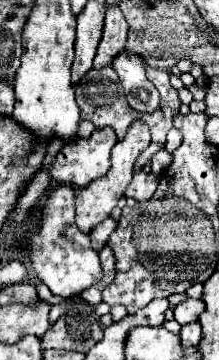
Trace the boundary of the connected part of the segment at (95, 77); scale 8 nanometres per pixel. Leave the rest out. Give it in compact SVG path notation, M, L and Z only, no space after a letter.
M106 66L102 70L92 68L84 76L84 80L76 86L76 102L78 102L80 110L82 110L82 120L92 122L98 130L110 126L116 132L118 138L124 138L128 126L132 124L132 120L136 120L136 116L140 116L124 100L124 88L120 88L120 78L116 76L112 66Z

